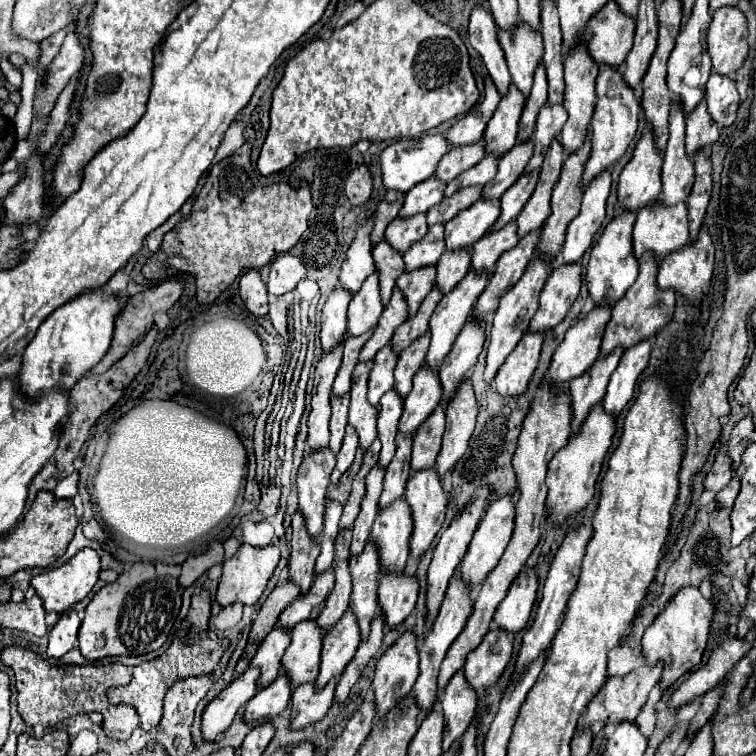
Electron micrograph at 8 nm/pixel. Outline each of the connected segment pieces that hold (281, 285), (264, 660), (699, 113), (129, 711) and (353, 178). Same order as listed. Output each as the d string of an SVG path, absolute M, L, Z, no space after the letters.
M279 254L271 262L271 272L267 280L267 290L271 296L283 296L285 292L291 292L297 282L305 276L305 266L297 256L291 254Z
M277 624L271 630L271 634L259 644L257 654L251 662L251 666L261 670L259 686L267 686L267 684L271 684L271 680L275 680L275 676L279 674L279 668L281 668L283 652L289 642L291 642L291 630L279 628L279 624Z
M701 100L699 108L695 112L687 114L687 154L693 156L703 146L713 144L719 138L719 126L707 112L705 100Z
M105 704L105 716L103 716L103 730L113 740L127 740L135 726L139 726L139 718L135 708L131 706L113 706Z
M367 166L355 168L345 180L345 194L353 206L361 206L371 196L371 174Z

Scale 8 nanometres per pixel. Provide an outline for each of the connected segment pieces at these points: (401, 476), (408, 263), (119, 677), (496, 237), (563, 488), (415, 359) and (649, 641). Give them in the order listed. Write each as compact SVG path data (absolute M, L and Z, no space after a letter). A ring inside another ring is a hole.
M401 432L395 438L395 442L397 442L397 454L391 460L391 464L387 466L385 480L383 480L383 492L381 492L381 498L379 498L379 506L389 504L391 500L401 498L403 492L405 492L405 484L407 484L407 478L411 474L411 468L409 468L411 440L413 440L411 436L401 434Z
M435 224L429 228L429 232L423 236L423 240L409 246L407 254L403 256L405 268L415 270L423 266L435 266L439 256L445 252L445 240L443 240L445 226Z
M7 646L1 652L1 660L5 666L9 666L15 672L17 680L17 706L23 722L27 726L55 726L57 722L63 722L69 716L77 714L89 714L95 712L97 702L101 706L103 714L103 702L105 690L111 686L123 686L131 682L131 670L123 666L121 662L113 664L87 664L87 666L49 666L39 654L35 654L31 648L21 646Z
M509 222L507 226L503 226L497 232L487 232L483 238L479 238L471 246L471 256L473 256L471 264L473 264L473 268L493 270L499 254L507 252L517 242L519 242L519 236L517 236L517 224L515 222Z
M595 404L589 412L591 414L583 420L581 430L575 436L571 436L567 446L563 446L549 462L547 508L549 508L549 518L553 522L563 522L571 512L581 510L593 498L595 482L599 478L603 458L605 458L605 454L611 446L611 438L615 434L615 416L607 414L603 404Z
M427 330L423 336L419 336L411 346L407 346L399 354L399 360L395 366L395 392L399 392L399 396L403 396L403 398L411 390L413 374L419 370L419 366L425 364L429 338L431 338L431 332Z
M685 586L669 600L669 604L657 614L655 622L645 630L641 644L643 644L643 656L647 664L649 666L657 664L657 660L665 664L663 678L661 678L661 690L667 690L679 676L699 666L703 652L707 648L715 608L717 608L715 598L703 598L699 588Z

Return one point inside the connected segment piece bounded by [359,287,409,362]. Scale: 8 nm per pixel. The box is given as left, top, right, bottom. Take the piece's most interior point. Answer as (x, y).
(396, 312)

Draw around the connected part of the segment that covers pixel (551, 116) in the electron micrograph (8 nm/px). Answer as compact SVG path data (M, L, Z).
M543 104L541 110L539 110L539 116L537 116L537 126L535 126L535 132L533 132L533 142L535 142L535 152L525 168L525 172L531 172L531 170L539 170L541 164L543 164L543 158L545 158L545 152L551 144L551 140L555 136L561 134L561 128L563 124L567 122L567 112L563 108L563 104Z

